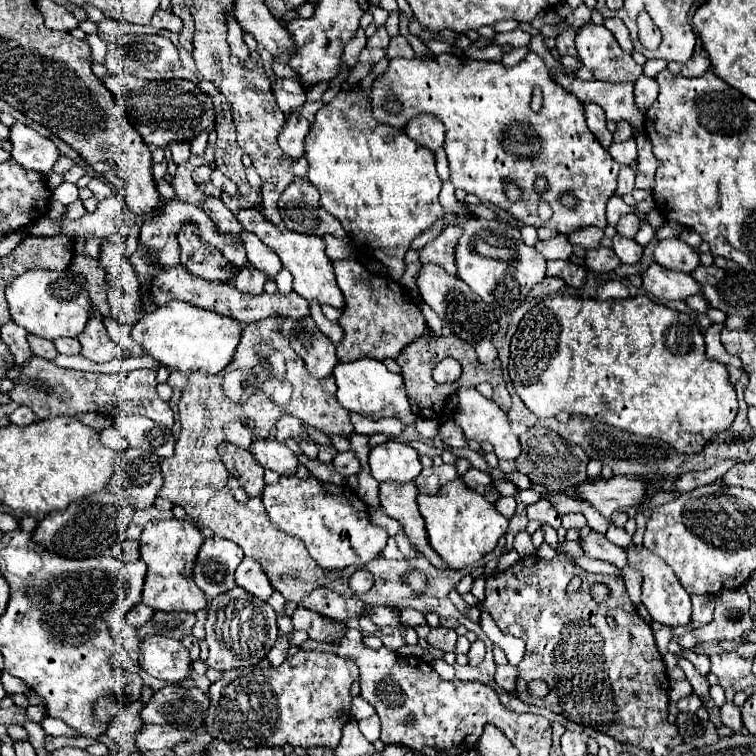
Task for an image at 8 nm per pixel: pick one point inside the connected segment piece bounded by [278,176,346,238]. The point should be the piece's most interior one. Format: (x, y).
(300, 207)

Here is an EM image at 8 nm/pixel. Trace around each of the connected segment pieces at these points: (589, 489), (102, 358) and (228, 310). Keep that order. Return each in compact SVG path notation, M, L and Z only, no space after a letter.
M614 476L610 480L582 482L576 486L576 498L588 500L600 510L602 516L610 518L618 508L638 508L646 500L646 484L636 478Z
M90 318L84 332L78 336L78 342L82 344L80 348L80 354L92 362L110 362L110 360L116 360L116 358L124 358L124 350L110 338L110 334L106 332L104 324L100 318Z
M140 246L132 256L130 256L130 262L134 264L136 268L136 274L140 280L144 280L146 276L152 278L152 298L154 298L154 304L156 306L162 306L170 300L184 300L184 302L190 302L198 308L204 308L204 310L212 310L212 312L218 312L222 316L228 316L228 318L234 318L236 322L240 324L248 324L248 322L258 322L258 320L264 320L268 316L290 316L294 320L300 320L300 318L308 318L310 316L310 302L306 302L302 296L298 296L296 292L290 292L288 296L282 296L282 294L260 294L260 296L250 296L250 294L242 294L236 290L234 284L222 284L222 282L208 282L208 280L202 280L202 278L196 278L192 276L190 272L182 270L182 266L176 266L176 268L162 268L160 264L154 264L154 260L146 254L146 250Z

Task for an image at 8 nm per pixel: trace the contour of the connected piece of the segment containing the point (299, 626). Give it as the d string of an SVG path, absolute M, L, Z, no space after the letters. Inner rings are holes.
M302 606L294 610L292 624L294 624L294 630L304 630L316 642L334 642L334 640L340 640L342 634L346 632L344 622L326 620L312 610L304 610Z

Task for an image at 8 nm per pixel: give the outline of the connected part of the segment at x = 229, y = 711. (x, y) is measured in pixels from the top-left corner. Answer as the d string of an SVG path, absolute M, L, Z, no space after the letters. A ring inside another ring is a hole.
M304 650L288 656L280 666L228 670L218 682L210 684L212 702L204 726L212 738L238 742L246 748L284 744L336 748L344 718L350 712L350 686L358 676L358 666L350 658Z

